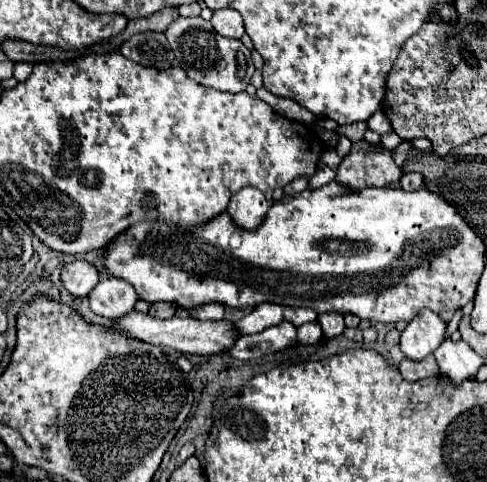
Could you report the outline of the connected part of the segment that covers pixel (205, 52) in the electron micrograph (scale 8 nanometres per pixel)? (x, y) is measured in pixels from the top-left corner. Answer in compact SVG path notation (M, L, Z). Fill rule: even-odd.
M177 18L167 30L165 36L169 40L171 50L175 52L177 62L187 72L187 76L203 86L221 90L221 92L243 92L245 86L251 82L255 66L251 62L251 52L243 46L241 40L219 36L211 22L197 18Z

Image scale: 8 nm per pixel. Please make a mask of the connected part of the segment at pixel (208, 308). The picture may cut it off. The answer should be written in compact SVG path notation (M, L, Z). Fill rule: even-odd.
M203 304L188 310L189 316L198 320L221 320L224 318L224 307L221 304Z

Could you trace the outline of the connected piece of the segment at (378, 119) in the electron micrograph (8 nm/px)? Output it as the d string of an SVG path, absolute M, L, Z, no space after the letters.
M381 110L375 112L375 114L367 120L367 124L369 124L369 128L375 130L377 134L385 134L385 132L391 130L391 122L389 122L389 118L387 118Z

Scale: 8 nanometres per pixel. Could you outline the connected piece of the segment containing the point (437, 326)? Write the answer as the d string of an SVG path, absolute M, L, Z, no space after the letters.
M427 308L421 310L401 332L401 352L405 358L423 360L445 340L445 322Z

